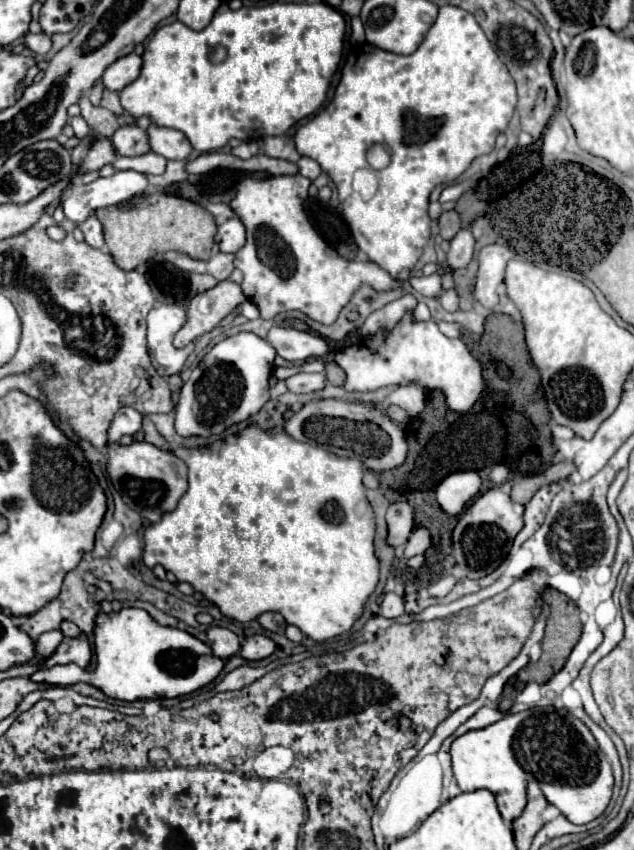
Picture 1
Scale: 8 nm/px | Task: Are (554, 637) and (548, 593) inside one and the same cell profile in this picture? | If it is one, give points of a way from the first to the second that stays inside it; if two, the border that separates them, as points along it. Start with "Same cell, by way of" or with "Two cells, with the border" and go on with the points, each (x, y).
Same cell, by way of (556, 618)

